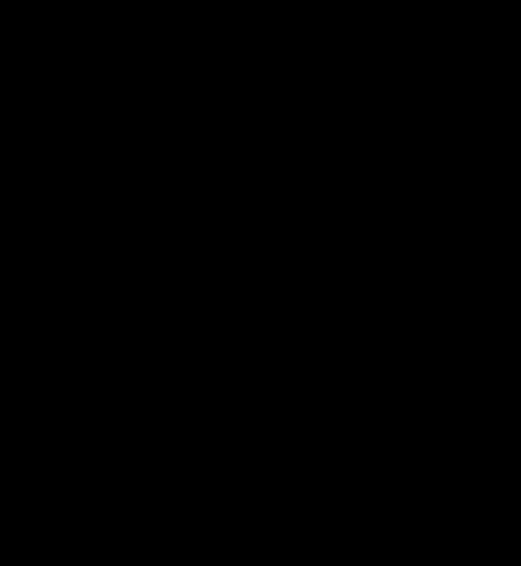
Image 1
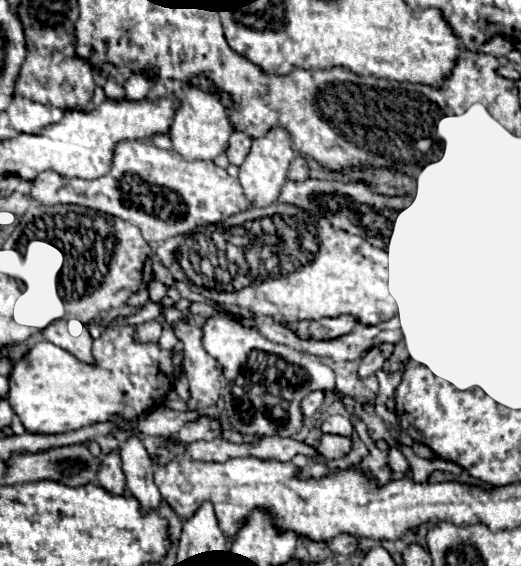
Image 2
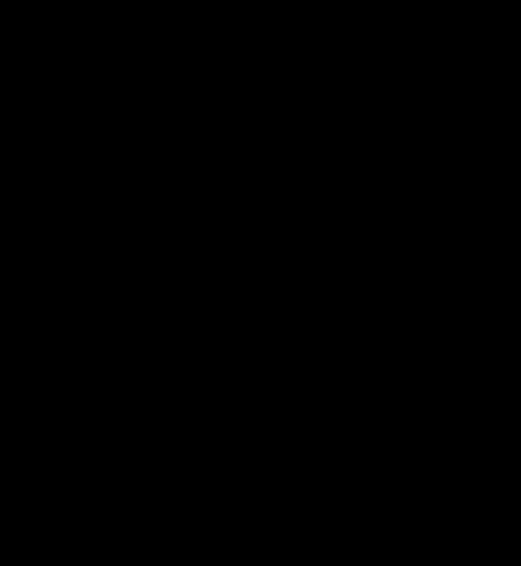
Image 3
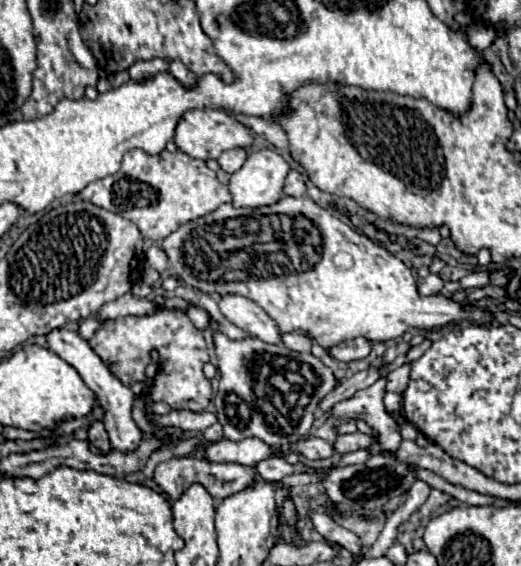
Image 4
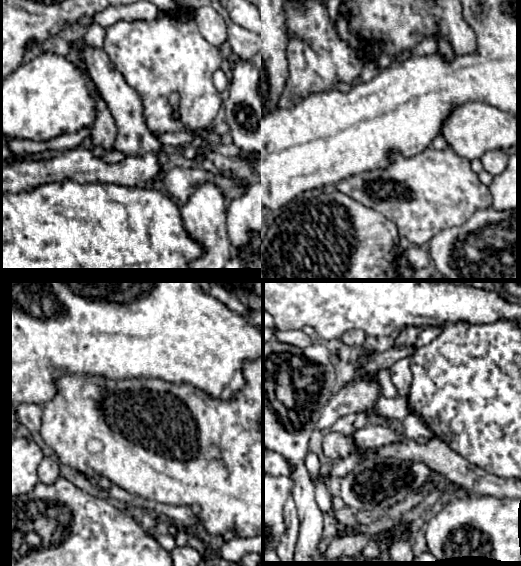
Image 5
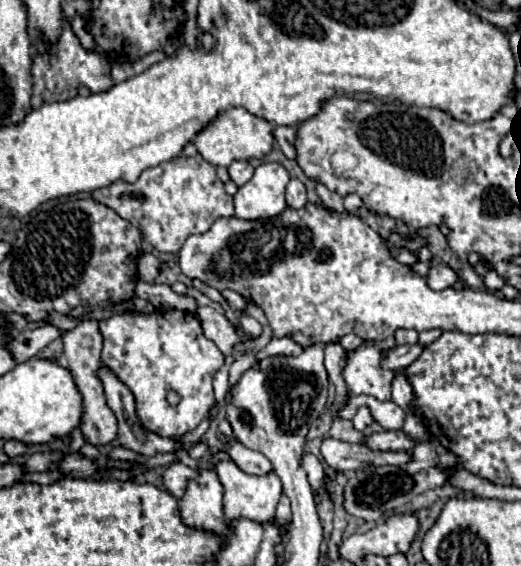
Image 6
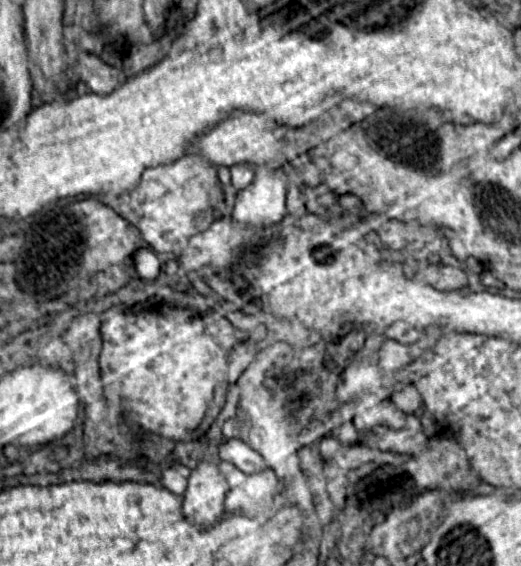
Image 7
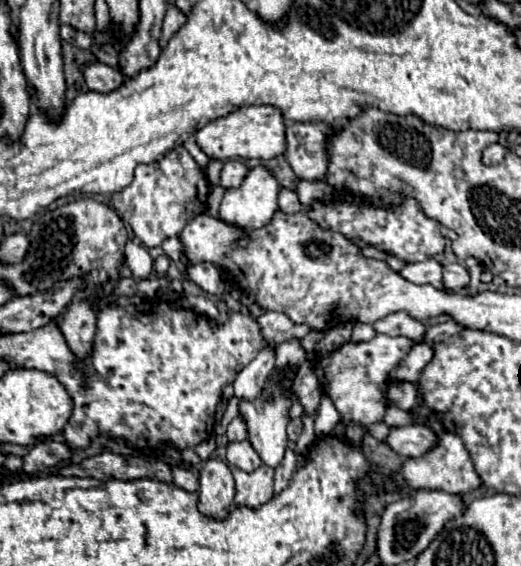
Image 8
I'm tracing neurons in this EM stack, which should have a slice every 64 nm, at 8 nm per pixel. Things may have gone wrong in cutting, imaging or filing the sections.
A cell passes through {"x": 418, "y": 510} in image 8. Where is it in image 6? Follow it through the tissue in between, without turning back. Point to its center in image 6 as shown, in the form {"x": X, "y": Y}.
{"x": 396, "y": 537}

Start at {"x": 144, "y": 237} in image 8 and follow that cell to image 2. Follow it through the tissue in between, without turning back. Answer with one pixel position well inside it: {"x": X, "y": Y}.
{"x": 165, "y": 196}

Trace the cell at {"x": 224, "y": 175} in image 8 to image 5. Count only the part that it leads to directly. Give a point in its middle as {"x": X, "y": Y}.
{"x": 496, "y": 162}

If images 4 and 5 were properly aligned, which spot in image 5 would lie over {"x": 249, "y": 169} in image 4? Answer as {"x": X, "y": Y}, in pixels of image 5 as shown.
{"x": 510, "y": 165}

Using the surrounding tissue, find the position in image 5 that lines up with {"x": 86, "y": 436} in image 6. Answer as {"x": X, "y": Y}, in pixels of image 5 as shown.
{"x": 88, "y": 138}

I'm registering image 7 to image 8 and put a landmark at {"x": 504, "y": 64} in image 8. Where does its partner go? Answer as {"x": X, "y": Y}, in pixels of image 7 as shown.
{"x": 514, "y": 56}

